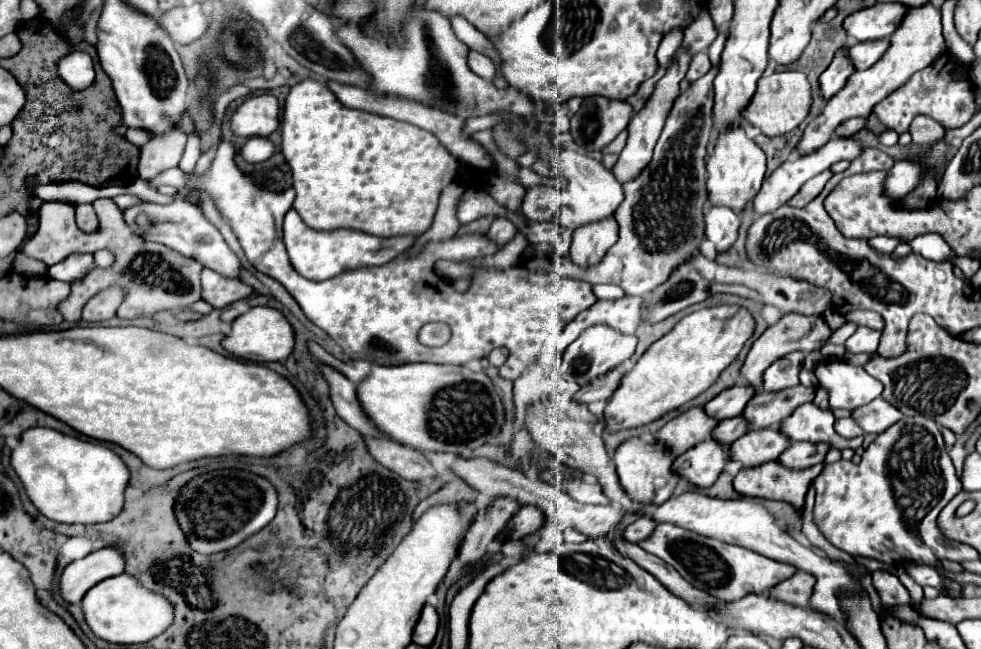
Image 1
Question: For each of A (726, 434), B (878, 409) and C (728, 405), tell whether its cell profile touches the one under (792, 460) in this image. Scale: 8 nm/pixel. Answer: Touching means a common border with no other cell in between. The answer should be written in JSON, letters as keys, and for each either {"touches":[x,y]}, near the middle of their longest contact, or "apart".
{"A":"apart","B":"apart","C":"apart"}

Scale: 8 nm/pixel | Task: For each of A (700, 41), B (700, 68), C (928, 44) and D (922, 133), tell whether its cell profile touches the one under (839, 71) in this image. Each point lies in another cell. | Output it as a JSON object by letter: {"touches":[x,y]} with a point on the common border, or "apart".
{"A":"apart","B":"apart","C":{"touches":[843,85]},"D":"apart"}

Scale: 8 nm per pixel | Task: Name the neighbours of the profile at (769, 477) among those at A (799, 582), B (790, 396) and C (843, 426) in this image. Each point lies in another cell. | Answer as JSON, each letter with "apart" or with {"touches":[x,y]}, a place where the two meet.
{"A":"apart","B":"apart","C":"apart"}

